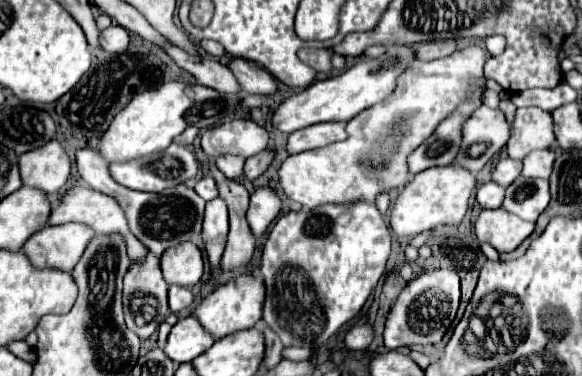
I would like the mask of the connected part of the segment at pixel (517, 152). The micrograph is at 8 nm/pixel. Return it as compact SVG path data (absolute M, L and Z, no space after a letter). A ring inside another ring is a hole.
M518 108L508 140L508 156L524 160L532 150L554 150L556 138L552 130L552 114L540 108Z

